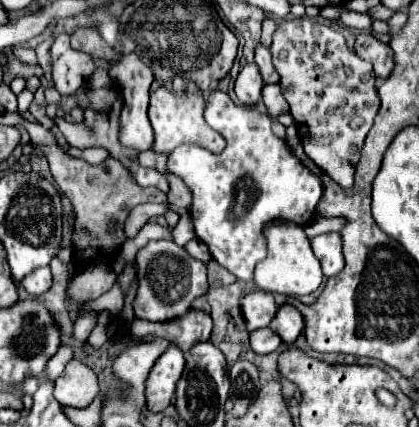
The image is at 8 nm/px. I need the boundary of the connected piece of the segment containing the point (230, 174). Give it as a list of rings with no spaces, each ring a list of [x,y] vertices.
[[[213,90],[209,94],[209,102],[205,110],[207,110],[207,124],[227,140],[225,150],[221,154],[211,154],[201,146],[181,144],[169,154],[167,172],[181,178],[193,194],[191,218],[193,218],[197,238],[209,246],[211,256],[223,268],[227,268],[233,276],[249,282],[253,280],[255,264],[263,260],[267,254],[263,226],[271,220],[289,220],[305,226],[315,214],[315,206],[323,194],[323,186],[319,178],[291,152],[289,144],[273,134],[269,114],[261,114],[251,106],[235,104],[221,90]]]

